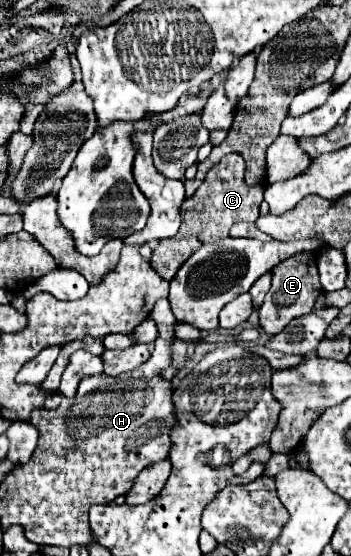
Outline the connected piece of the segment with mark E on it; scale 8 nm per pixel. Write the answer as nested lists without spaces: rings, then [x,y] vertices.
[[[306,251],[296,257],[290,257],[288,261],[282,261],[280,265],[276,265],[276,269],[272,269],[272,287],[268,291],[268,297],[264,299],[264,305],[258,311],[260,327],[268,335],[280,333],[292,319],[310,313],[320,293],[322,293],[322,285],[316,269],[316,251]]]

